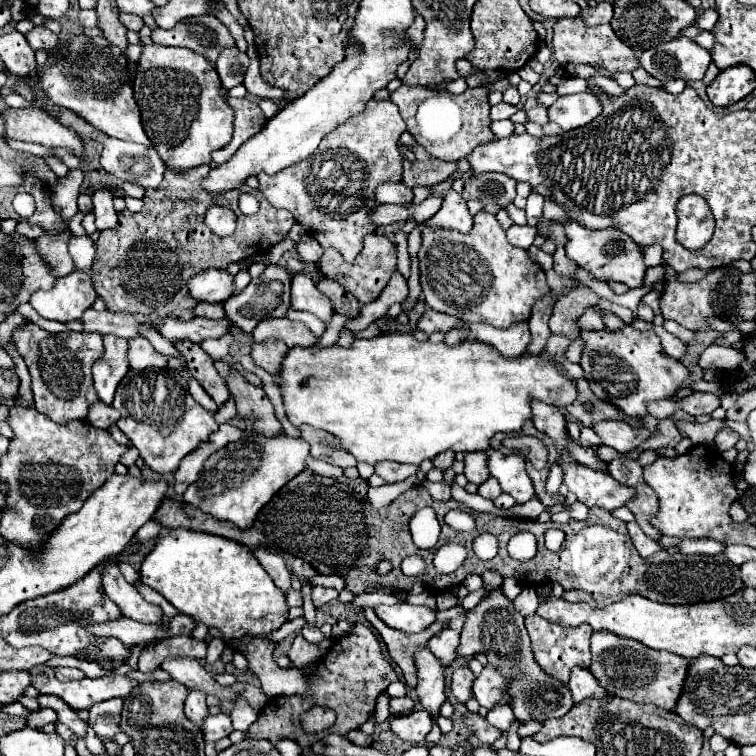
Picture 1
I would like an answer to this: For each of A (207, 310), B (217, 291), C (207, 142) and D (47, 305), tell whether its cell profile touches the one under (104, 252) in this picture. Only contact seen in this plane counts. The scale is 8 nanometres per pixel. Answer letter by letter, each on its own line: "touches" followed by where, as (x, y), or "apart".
A: touches (192, 310)
B: touches (194, 275)
C: touches (186, 171)
D: touches (93, 284)

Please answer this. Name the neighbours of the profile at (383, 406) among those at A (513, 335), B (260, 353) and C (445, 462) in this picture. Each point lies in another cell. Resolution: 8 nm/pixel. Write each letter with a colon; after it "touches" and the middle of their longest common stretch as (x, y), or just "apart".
A: touches (484, 342)
B: touches (281, 365)
C: touches (444, 451)

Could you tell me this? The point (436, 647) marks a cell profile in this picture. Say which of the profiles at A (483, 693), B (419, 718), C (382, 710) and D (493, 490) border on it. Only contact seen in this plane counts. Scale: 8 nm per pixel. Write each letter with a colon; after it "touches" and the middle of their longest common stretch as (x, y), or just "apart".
A: apart
B: apart
C: apart
D: apart

